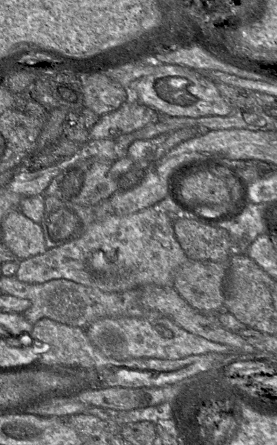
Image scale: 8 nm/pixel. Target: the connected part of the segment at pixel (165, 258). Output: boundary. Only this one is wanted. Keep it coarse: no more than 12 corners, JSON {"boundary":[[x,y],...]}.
{"boundary":[[165,212],[94,221],[19,261],[18,280],[105,292],[173,286],[188,258]]}

